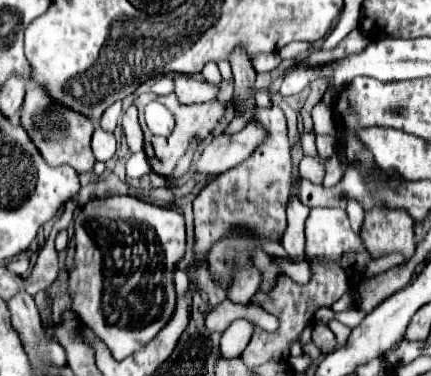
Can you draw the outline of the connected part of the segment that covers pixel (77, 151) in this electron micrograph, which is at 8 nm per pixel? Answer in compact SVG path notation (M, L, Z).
M29 87L23 103L21 125L25 125L25 131L29 137L33 137L37 149L41 149L41 155L45 155L45 161L49 161L49 165L71 165L77 173L87 173L93 169L95 161L91 163L89 143L95 125L87 117L77 117L77 113L69 113L69 109L61 109L61 105L49 105L49 97L45 97L41 89Z

